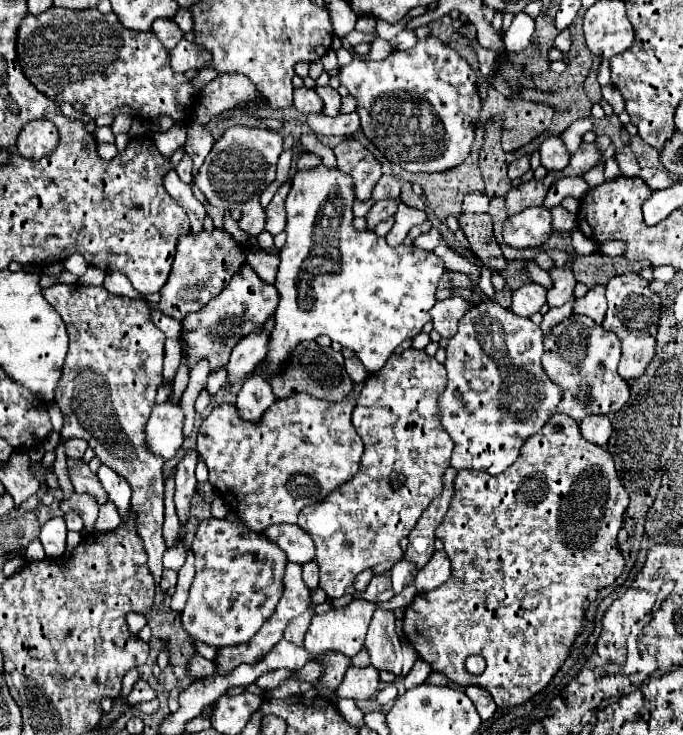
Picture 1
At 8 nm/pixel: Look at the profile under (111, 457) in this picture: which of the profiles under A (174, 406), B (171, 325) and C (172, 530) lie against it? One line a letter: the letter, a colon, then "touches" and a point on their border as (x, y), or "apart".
A: touches (146, 441)
B: touches (156, 325)
C: touches (163, 515)

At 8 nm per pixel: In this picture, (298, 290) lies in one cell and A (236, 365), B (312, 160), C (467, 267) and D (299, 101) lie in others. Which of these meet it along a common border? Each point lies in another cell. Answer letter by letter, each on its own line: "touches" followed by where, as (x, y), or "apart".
A: touches (270, 337)
B: touches (311, 168)
C: touches (440, 258)
D: apart

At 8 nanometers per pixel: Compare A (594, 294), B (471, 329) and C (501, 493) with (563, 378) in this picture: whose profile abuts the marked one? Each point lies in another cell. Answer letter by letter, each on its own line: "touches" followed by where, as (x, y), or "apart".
A: touches (587, 317)
B: touches (547, 376)
C: touches (568, 416)

